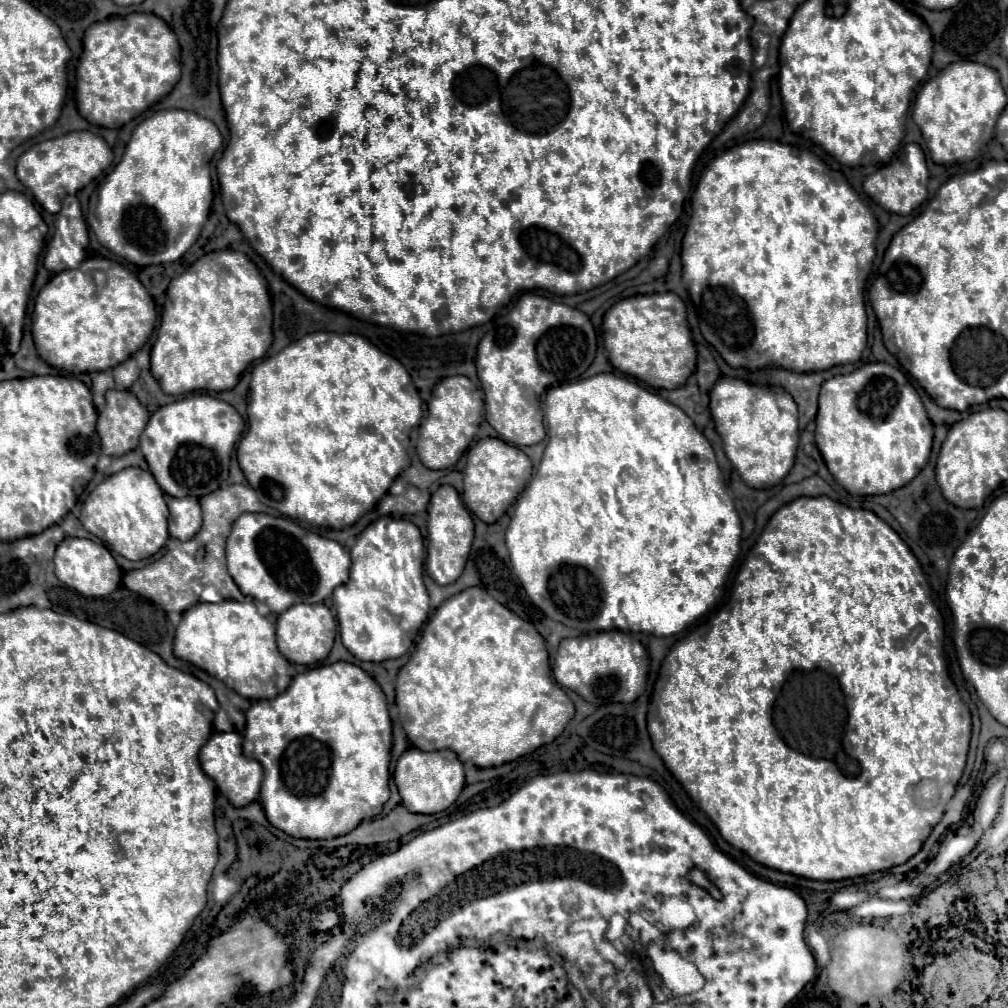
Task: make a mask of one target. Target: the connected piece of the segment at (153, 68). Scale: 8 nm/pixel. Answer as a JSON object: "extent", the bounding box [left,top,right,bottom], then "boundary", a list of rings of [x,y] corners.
{"extent":[77,14,181,128],"boundary":[[[127,14],[91,24],[83,36],[83,54],[77,66],[77,110],[79,114],[103,128],[121,128],[131,118],[145,112],[149,106],[167,96],[181,76],[181,48],[175,32],[155,14]]]}

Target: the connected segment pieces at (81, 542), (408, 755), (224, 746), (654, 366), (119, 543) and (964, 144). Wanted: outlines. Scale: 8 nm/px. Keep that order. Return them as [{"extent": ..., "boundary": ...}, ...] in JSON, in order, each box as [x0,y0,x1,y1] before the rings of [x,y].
[{"extent":[55,538,121,598],"boundary":[[[65,538],[55,552],[55,576],[67,584],[69,588],[77,590],[83,596],[89,598],[101,598],[107,596],[111,592],[117,590],[117,586],[121,584],[121,568],[117,566],[115,558],[111,556],[111,552],[101,544],[101,542],[93,542],[89,538]]]},{"extent":[393,748,465,814],"boundary":[[[409,748],[395,766],[393,780],[401,794],[401,804],[409,812],[417,814],[437,814],[447,810],[465,786],[463,764],[459,762],[457,754],[451,750],[437,750],[437,752],[423,752],[419,748]]]},{"extent":[199,732,263,808],"boundary":[[[215,732],[207,740],[207,744],[201,748],[201,754],[199,754],[201,768],[205,770],[207,776],[211,776],[215,780],[219,793],[226,796],[233,806],[239,806],[239,808],[247,806],[259,798],[259,788],[261,788],[261,780],[263,780],[261,764],[257,764],[257,760],[251,760],[243,754],[241,742],[243,740],[237,732]]]},{"extent":[603,292,697,389],"boundary":[[[675,292],[631,296],[611,306],[603,316],[603,344],[611,364],[653,389],[683,386],[695,370],[697,350],[685,318],[685,304]]]},{"extent":[81,468,169,560],"boundary":[[[125,468],[107,476],[81,504],[81,524],[111,552],[117,552],[127,560],[149,558],[165,546],[169,538],[167,516],[169,512],[161,488],[153,480],[153,474],[141,468]]]},{"extent":[913,60,1007,164],"boundary":[[[963,60],[949,64],[943,72],[923,84],[913,106],[913,120],[921,128],[935,164],[969,162],[979,154],[983,128],[999,118],[1005,104],[1007,94],[999,82],[997,70]]]}]

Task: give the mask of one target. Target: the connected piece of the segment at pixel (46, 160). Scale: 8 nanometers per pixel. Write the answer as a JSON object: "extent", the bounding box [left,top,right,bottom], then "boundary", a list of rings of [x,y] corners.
{"extent":[17,132,113,214],"boundary":[[[69,132],[59,138],[51,138],[35,144],[17,160],[17,178],[33,194],[33,198],[51,214],[61,210],[65,194],[75,194],[97,178],[113,162],[113,152],[101,136],[91,132]]]}

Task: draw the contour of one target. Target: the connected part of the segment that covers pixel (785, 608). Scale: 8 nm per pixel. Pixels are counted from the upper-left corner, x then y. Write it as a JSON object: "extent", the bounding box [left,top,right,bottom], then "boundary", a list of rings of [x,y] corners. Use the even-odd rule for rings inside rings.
{"extent":[647,496,971,882],"boundary":[[[801,496],[801,498],[795,498],[793,502],[781,506],[773,516],[771,520],[767,522],[765,530],[759,538],[759,542],[756,543],[747,555],[745,564],[741,566],[737,578],[735,578],[735,588],[729,596],[729,600],[725,604],[721,604],[721,608],[717,608],[705,622],[701,622],[701,626],[697,626],[693,632],[689,632],[683,640],[679,640],[671,652],[665,656],[663,664],[661,664],[659,676],[655,682],[655,688],[653,688],[653,696],[649,704],[649,710],[647,714],[647,730],[649,730],[649,736],[651,736],[651,742],[653,742],[653,748],[655,752],[663,758],[665,766],[673,772],[673,776],[683,784],[683,788],[689,792],[689,796],[699,804],[699,808],[715,822],[715,826],[719,828],[721,836],[731,844],[735,846],[737,850],[743,850],[745,854],[749,854],[755,862],[767,866],[767,868],[773,868],[773,870],[781,870],[781,872],[789,872],[789,874],[795,874],[795,876],[803,876],[803,878],[811,878],[811,880],[825,880],[825,882],[831,882],[831,880],[845,880],[845,878],[857,878],[857,876],[867,876],[871,872],[881,872],[881,870],[887,870],[887,868],[893,868],[893,866],[899,866],[899,864],[905,864],[911,856],[915,856],[923,842],[927,840],[927,836],[931,834],[933,826],[941,820],[943,816],[943,810],[945,810],[945,804],[947,800],[953,796],[955,792],[955,786],[963,774],[963,768],[965,768],[965,758],[967,758],[967,750],[969,750],[969,738],[971,738],[971,714],[969,710],[965,708],[963,700],[959,698],[959,692],[955,688],[955,684],[951,682],[949,678],[949,670],[943,651],[943,630],[941,630],[941,614],[939,610],[935,608],[935,604],[930,596],[930,586],[924,576],[923,570],[907,544],[901,538],[897,532],[893,532],[891,528],[887,528],[887,524],[871,510],[853,510],[849,506],[843,506],[839,502],[833,502],[831,498],[827,496],[819,496],[819,498],[811,498],[811,496]],[[921,780],[933,780],[937,786],[939,786],[939,804],[935,806],[923,806],[919,796],[917,796],[917,784]]]}

